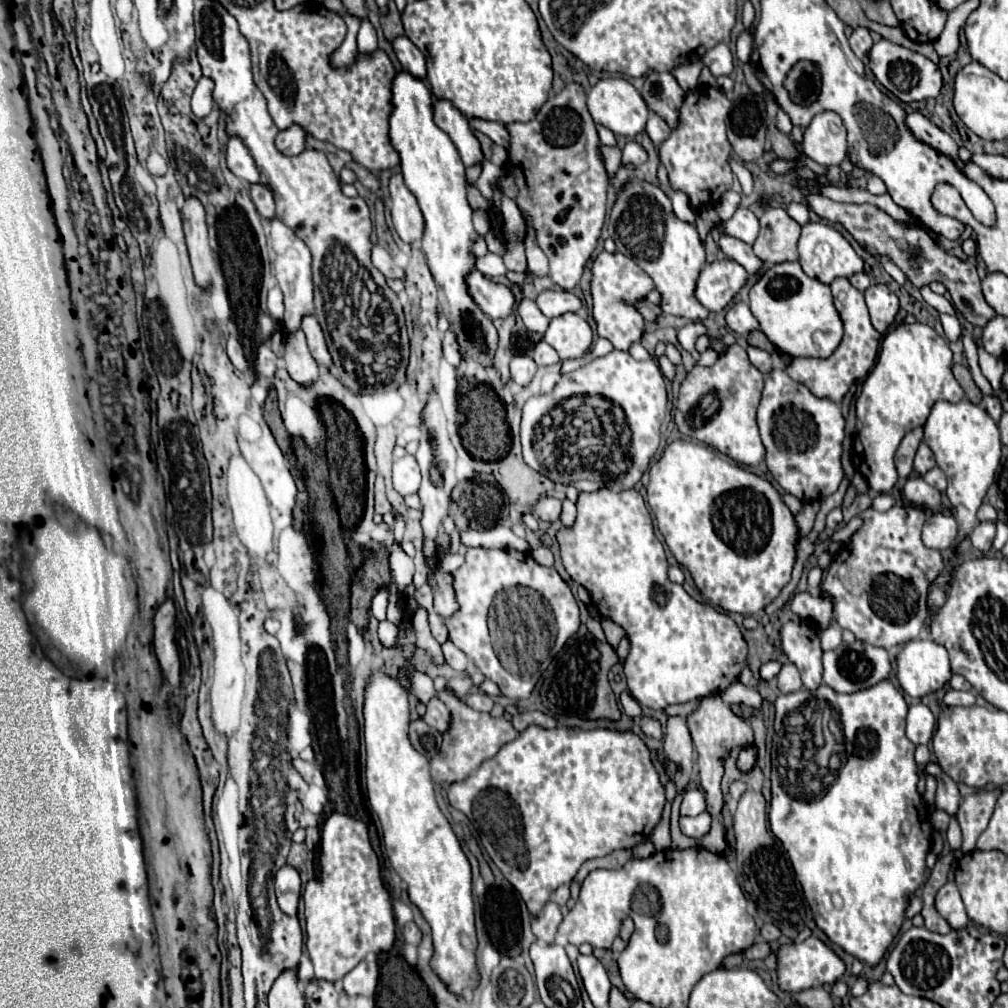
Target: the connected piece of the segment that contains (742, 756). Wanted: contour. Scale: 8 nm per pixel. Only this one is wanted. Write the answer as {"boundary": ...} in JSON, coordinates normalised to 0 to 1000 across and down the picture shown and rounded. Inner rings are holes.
{"boundary":[[[749,741],[737,743],[737,745],[733,747],[733,753],[731,753],[731,761],[733,761],[735,765],[743,765],[743,763],[749,759],[749,753],[751,753]]]}

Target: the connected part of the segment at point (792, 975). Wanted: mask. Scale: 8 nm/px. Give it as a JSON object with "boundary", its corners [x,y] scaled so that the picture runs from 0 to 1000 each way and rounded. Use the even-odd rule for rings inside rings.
{"boundary":[[[803,930],[797,936],[785,936],[779,938],[771,943],[773,955],[771,955],[771,965],[773,965],[773,979],[779,983],[797,983],[803,979],[813,979],[813,977],[826,977],[836,965],[838,965],[838,953],[814,932]]]}

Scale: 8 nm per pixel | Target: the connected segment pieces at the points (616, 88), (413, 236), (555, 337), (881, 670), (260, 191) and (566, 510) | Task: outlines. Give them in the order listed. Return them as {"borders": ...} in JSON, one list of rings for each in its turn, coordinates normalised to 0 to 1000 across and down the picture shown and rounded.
{"borders":[[[[596,78],[590,86],[586,86],[586,90],[582,94],[582,106],[584,106],[584,112],[588,114],[590,122],[600,124],[610,134],[630,136],[632,132],[640,130],[640,122],[642,122],[642,114],[644,114],[642,102],[638,100],[636,92],[620,78]]],[[[394,172],[386,178],[388,193],[388,215],[390,225],[402,241],[410,241],[420,233],[420,213],[412,193],[404,188],[400,174]]],[[[561,311],[549,314],[545,326],[539,332],[539,336],[555,350],[559,358],[578,354],[586,342],[586,334],[588,330],[584,320],[572,311]]],[[[852,634],[848,638],[834,638],[830,644],[816,648],[816,678],[834,688],[848,688],[870,680],[872,676],[880,674],[882,664],[884,656],[880,646],[876,642],[866,642]]],[[[251,182],[251,184],[247,184],[247,191],[249,191],[249,199],[253,201],[255,209],[261,215],[271,215],[273,213],[273,199],[271,199],[271,193],[269,193],[267,186],[263,186],[261,182]]],[[[561,495],[561,497],[559,497],[557,519],[559,519],[559,523],[561,523],[561,525],[563,525],[563,523],[566,523],[566,521],[570,519],[570,501],[568,501],[564,495]]]]}

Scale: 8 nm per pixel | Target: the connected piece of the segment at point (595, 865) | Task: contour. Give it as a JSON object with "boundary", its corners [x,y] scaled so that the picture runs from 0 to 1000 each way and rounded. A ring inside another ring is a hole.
{"boundary":[[[618,842],[618,844],[608,844],[600,850],[594,850],[594,852],[584,852],[576,858],[574,866],[570,868],[570,872],[566,874],[566,890],[572,892],[574,888],[574,882],[576,882],[576,876],[578,872],[588,864],[588,862],[616,862],[624,852],[626,852],[626,844],[624,842]]]}

